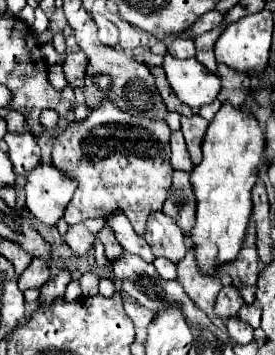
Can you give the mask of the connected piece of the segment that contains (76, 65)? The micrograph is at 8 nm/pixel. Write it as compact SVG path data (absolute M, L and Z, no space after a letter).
M71 52L67 54L65 62L63 62L63 72L65 78L71 86L85 86L85 70L87 70L87 56L83 52Z

